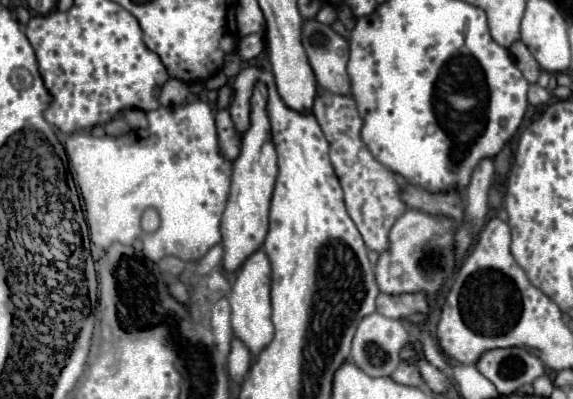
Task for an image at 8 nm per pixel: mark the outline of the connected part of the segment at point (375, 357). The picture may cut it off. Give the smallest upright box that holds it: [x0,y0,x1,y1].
[352,312,408,378]

